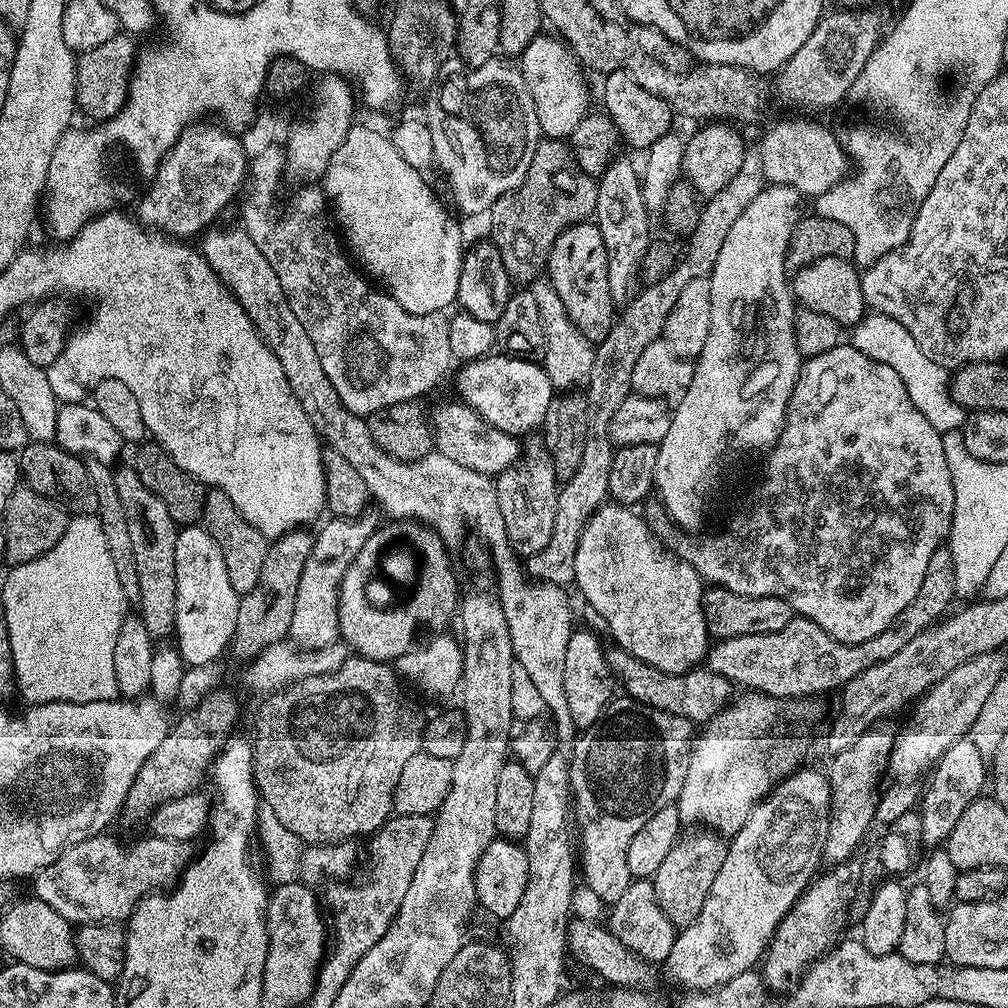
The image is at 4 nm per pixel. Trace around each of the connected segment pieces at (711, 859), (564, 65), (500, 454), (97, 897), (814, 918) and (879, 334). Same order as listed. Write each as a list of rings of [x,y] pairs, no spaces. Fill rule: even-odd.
[[[688,830],[666,854],[662,866],[658,866],[655,876],[651,877],[654,894],[658,898],[658,906],[677,929],[683,930],[698,918],[702,910],[702,902],[706,902],[706,894],[714,882],[722,862],[726,860],[729,841],[721,833],[711,830]]]
[[[541,34],[534,38],[534,42],[530,42],[530,46],[526,46],[526,50],[518,57],[518,71],[522,74],[522,78],[526,78],[530,98],[534,98],[534,114],[538,114],[541,133],[549,140],[567,141],[571,137],[574,126],[578,126],[578,122],[582,122],[582,118],[589,115],[588,84],[584,81],[585,69],[576,59],[571,48],[563,40],[555,35],[552,36]]]
[[[455,403],[440,404],[430,412],[435,451],[446,454],[446,458],[450,458],[452,462],[458,462],[461,466],[491,478],[499,476],[521,459],[522,446],[517,437],[490,426],[490,422],[483,420],[469,404]]]
[[[148,834],[137,844],[119,844],[108,835],[91,836],[72,844],[34,877],[35,899],[54,906],[73,926],[127,921],[144,897],[175,885],[190,860],[189,845],[178,840]]]
[[[845,860],[827,869],[828,872],[817,875],[787,912],[786,918],[780,920],[762,962],[762,978],[769,989],[789,991],[799,983],[810,964],[839,943],[862,872],[859,860]]]
[[[869,313],[853,327],[851,332],[853,332],[850,337],[852,346],[870,359],[890,366],[906,386],[911,401],[914,402],[918,410],[922,411],[926,420],[936,430],[943,434],[959,431],[963,427],[968,414],[951,395],[949,371],[941,364],[934,362],[932,358],[926,357],[926,354],[914,341],[913,335],[901,323],[897,322],[895,317]]]

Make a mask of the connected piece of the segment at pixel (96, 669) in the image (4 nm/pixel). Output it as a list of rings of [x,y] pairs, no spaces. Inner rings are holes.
[[[76,514],[71,517],[62,538],[46,554],[34,558],[34,562],[17,564],[4,580],[4,596],[2,602],[6,606],[6,630],[10,634],[10,650],[12,665],[16,671],[16,686],[19,695],[24,695],[33,705],[50,702],[102,702],[115,700],[118,693],[114,678],[114,645],[118,638],[118,626],[122,626],[126,615],[126,601],[122,594],[122,582],[118,582],[118,570],[114,570],[114,562],[110,558],[110,550],[106,546],[106,534],[102,534],[102,522],[95,514]]]

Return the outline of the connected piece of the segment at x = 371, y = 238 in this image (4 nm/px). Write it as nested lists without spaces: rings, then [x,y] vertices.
[[[356,122],[346,134],[342,146],[334,150],[334,158],[330,158],[330,166],[326,166],[322,177],[324,194],[342,233],[343,243],[350,252],[352,247],[351,255],[357,261],[360,259],[364,263],[363,271],[373,281],[381,280],[376,282],[383,285],[388,295],[394,297],[398,306],[403,308],[415,305],[412,303],[416,300],[416,288],[424,288],[427,284],[455,286],[466,251],[466,244],[460,241],[459,226],[448,217],[447,210],[436,201],[435,194],[420,176],[423,176],[421,169],[410,166],[410,162],[394,150],[391,139],[385,133],[383,136]]]

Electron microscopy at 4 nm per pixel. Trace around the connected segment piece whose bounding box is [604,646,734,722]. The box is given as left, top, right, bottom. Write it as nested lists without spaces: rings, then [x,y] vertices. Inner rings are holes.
[[[612,646],[612,649],[609,647],[604,656],[611,675],[618,681],[619,687],[621,684],[628,691],[625,693],[631,699],[642,702],[651,708],[680,716],[689,722],[713,720],[719,712],[729,707],[734,696],[732,683],[716,672],[712,672],[706,666],[697,666],[683,674],[663,672],[638,658],[634,658],[627,650],[619,646]]]

